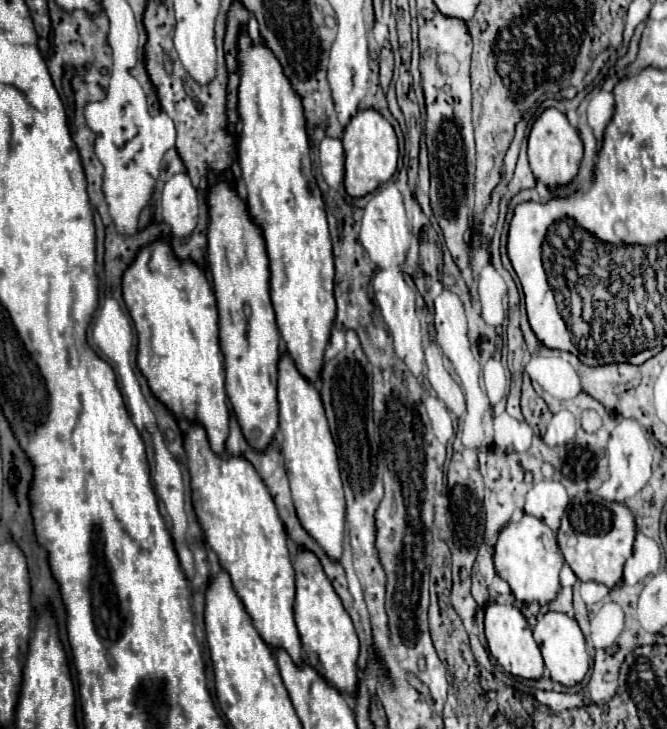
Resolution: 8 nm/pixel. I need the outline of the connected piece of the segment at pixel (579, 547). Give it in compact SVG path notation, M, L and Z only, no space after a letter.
M587 492L573 498L561 520L557 538L565 562L571 566L579 580L593 580L613 588L623 578L623 564L631 556L635 530L635 518L625 504L607 502Z

